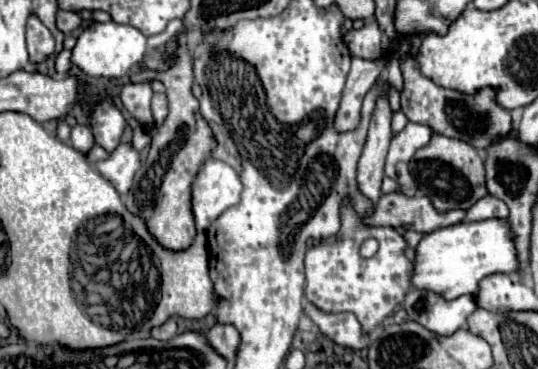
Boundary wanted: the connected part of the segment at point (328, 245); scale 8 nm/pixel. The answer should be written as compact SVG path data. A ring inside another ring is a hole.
M344 208L344 212L346 212L346 216L342 218L342 228L340 228L336 240L312 246L306 252L306 260L304 260L304 264L306 264L306 286L304 286L306 298L324 312L352 312L360 320L364 334L372 334L382 322L386 322L396 312L398 304L404 302L404 294L412 288L414 266L404 254L408 244L402 234L398 234L394 228L372 228L372 226L360 224L356 220L352 208ZM366 238L376 238L380 244L380 250L376 252L376 256L372 256L368 260L360 258L360 254L358 254L358 246Z

